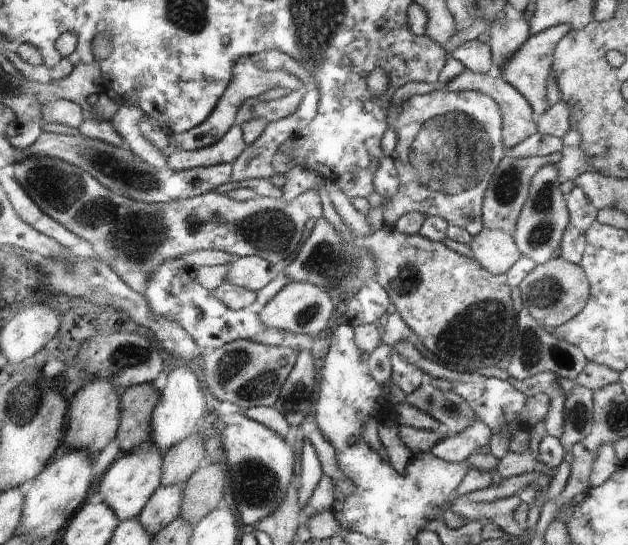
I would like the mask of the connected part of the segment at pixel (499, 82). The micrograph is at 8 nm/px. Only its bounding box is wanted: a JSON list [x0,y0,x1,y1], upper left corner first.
[434,69,537,150]

